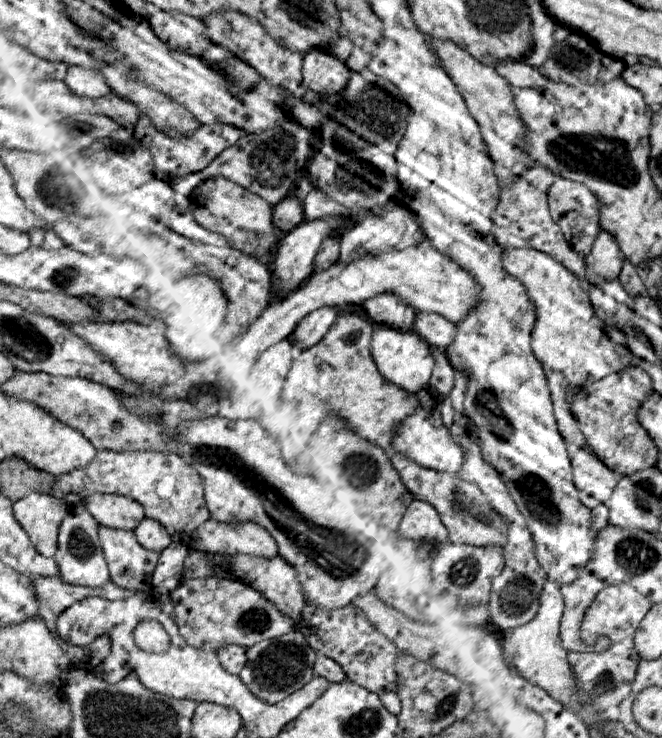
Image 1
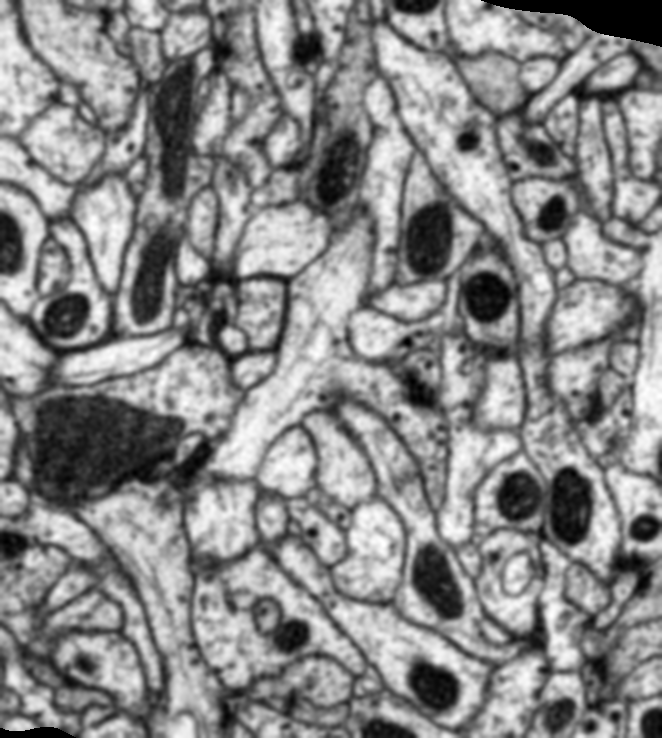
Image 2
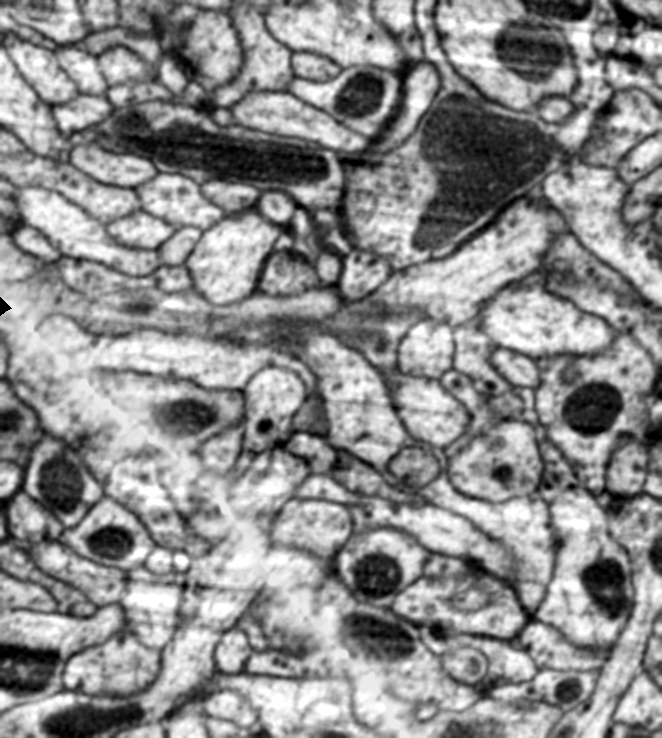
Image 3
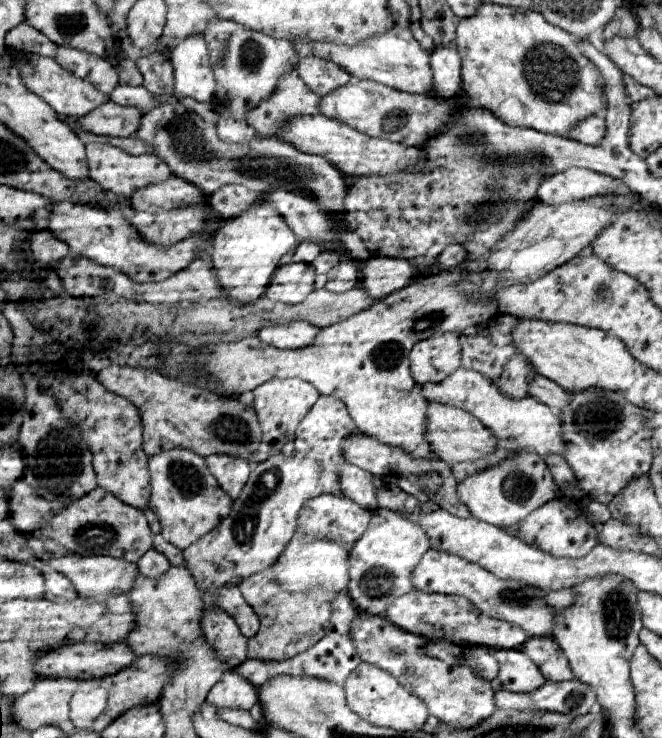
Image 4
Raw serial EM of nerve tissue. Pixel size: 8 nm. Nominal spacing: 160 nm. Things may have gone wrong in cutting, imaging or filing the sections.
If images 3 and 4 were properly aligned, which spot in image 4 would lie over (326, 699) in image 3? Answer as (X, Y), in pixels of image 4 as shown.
(317, 691)

